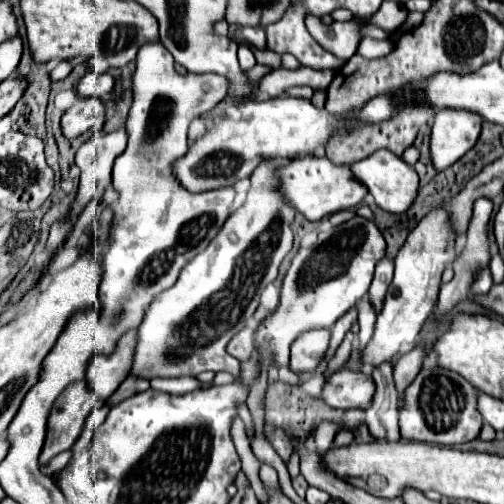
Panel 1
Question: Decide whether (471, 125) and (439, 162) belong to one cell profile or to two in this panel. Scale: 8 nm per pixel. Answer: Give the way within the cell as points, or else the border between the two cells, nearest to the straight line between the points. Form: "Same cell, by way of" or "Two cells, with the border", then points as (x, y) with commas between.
Same cell, by way of (451, 141)

